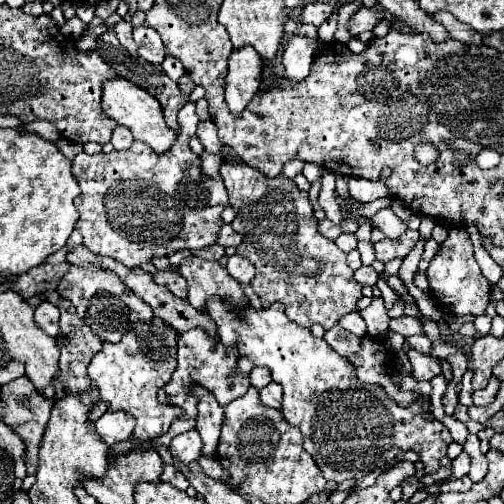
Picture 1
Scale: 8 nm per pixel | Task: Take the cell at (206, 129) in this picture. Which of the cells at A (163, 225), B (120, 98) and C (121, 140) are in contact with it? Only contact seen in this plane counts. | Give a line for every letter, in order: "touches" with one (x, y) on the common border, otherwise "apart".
A: touches (197, 128)
B: apart
C: apart

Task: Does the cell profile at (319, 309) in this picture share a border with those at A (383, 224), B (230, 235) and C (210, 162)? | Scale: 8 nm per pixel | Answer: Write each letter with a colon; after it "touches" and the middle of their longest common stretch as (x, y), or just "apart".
A: apart
B: touches (237, 234)
C: touches (220, 166)

